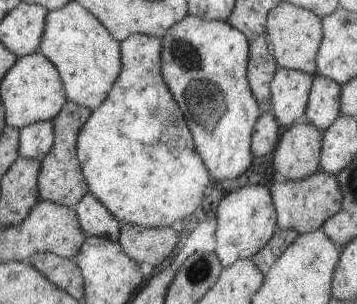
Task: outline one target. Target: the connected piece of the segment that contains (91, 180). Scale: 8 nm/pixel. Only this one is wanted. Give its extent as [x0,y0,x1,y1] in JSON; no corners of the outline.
[76,34,212,228]

